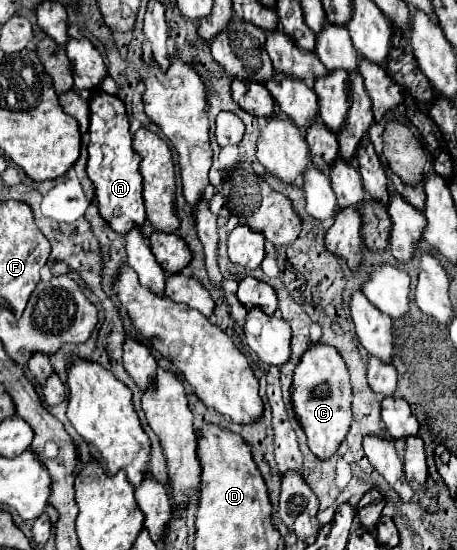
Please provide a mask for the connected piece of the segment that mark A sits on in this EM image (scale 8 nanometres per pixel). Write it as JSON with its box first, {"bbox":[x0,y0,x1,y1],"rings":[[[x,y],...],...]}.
{"bbox":[87,90,145,234],"rings":[[[95,90],[89,98],[89,160],[87,160],[87,176],[95,186],[95,196],[99,202],[99,212],[113,224],[113,230],[125,234],[131,222],[145,222],[145,208],[141,198],[141,174],[139,174],[139,156],[131,148],[131,132],[129,120],[125,112],[125,104],[103,90]]]}

